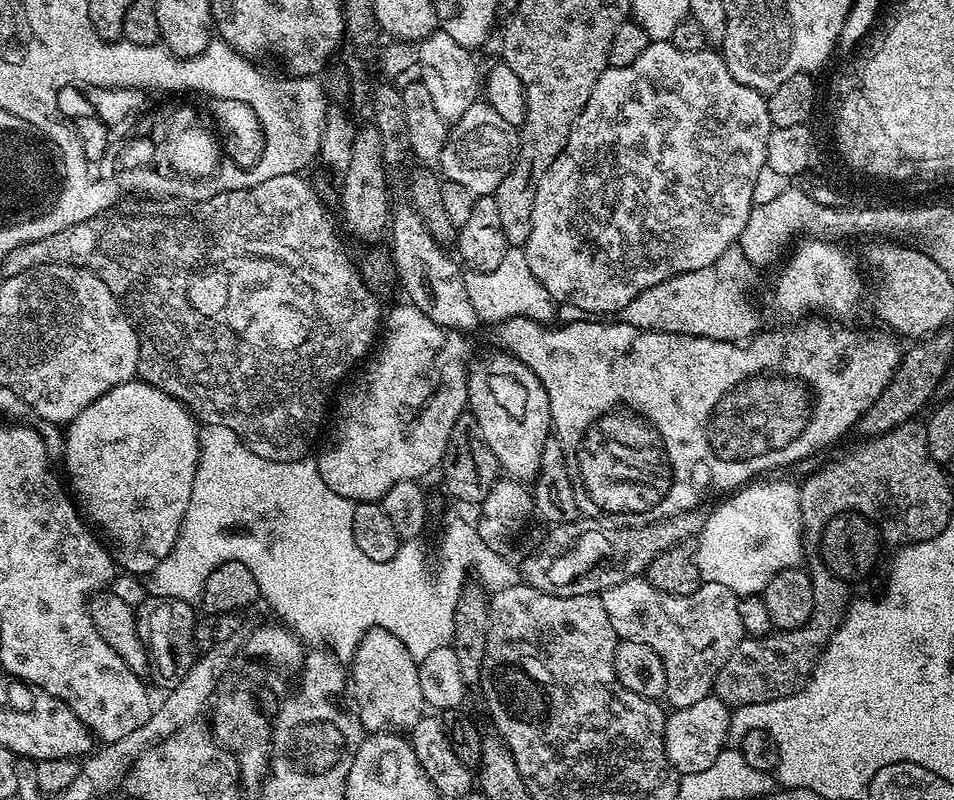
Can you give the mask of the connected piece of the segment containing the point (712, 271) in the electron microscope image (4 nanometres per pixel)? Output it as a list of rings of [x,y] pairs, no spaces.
[[[726,251],[710,266],[676,275],[658,286],[647,288],[623,308],[621,321],[643,331],[743,343],[757,331],[758,322],[747,300],[747,293],[756,282],[756,272],[757,267],[745,253]]]

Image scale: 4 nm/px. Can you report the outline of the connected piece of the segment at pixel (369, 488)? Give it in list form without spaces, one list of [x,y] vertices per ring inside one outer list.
[[[411,302],[403,303],[404,304],[398,305],[397,308],[390,309],[389,312],[387,309],[386,315],[382,320],[382,335],[379,337],[374,351],[363,361],[359,371],[343,385],[343,388],[345,387],[344,393],[342,393],[342,388],[339,395],[335,397],[334,416],[336,412],[336,425],[332,428],[332,441],[325,446],[324,453],[321,454],[320,460],[317,459],[315,461],[315,466],[320,472],[322,482],[324,482],[330,490],[334,490],[334,494],[338,494],[342,498],[353,502],[379,502],[386,494],[386,490],[390,490],[390,486],[394,486],[398,482],[406,482],[407,480],[420,482],[423,481],[422,478],[427,472],[432,472],[435,468],[437,471],[437,469],[441,467],[444,458],[444,451],[448,445],[450,430],[454,426],[456,419],[466,410],[466,369],[473,359],[472,348],[468,345],[467,338],[464,337],[467,335],[465,335],[463,331],[455,328],[444,328],[438,322],[426,318],[426,314],[422,314],[422,310],[418,310]]]

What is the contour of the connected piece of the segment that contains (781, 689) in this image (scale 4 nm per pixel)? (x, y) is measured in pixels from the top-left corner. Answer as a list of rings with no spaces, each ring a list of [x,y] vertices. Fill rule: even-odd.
[[[817,606],[812,611],[812,617],[801,628],[785,632],[773,630],[767,636],[741,640],[730,658],[726,658],[722,670],[718,670],[714,685],[715,696],[729,706],[759,706],[794,694],[804,686],[816,669],[816,663],[820,661],[824,648],[840,627],[841,619],[841,609]]]

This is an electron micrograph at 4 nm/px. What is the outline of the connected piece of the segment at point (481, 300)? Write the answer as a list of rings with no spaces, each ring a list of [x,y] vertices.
[[[509,247],[496,269],[489,272],[472,272],[469,277],[466,280],[466,287],[470,306],[474,306],[476,311],[477,321],[499,322],[514,319],[516,316],[524,316],[533,321],[548,322],[546,320],[552,316],[553,298],[528,269],[528,259],[524,256],[523,247]]]

